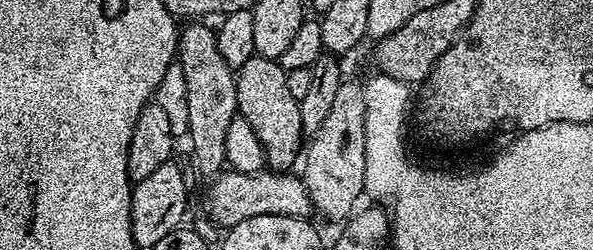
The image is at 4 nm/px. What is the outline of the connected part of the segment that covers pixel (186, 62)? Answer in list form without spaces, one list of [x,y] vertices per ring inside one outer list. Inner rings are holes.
[[[188,24],[178,32],[178,63],[186,86],[187,139],[192,139],[192,164],[212,178],[225,167],[226,129],[238,115],[234,70],[218,54],[215,31],[204,24]]]

